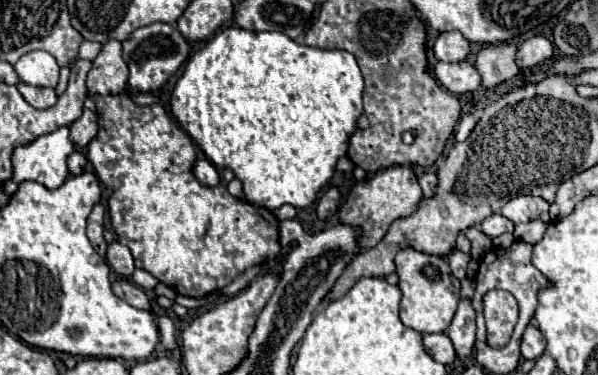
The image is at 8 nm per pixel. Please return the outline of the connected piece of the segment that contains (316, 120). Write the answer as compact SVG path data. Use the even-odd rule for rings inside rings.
M226 27L204 49L200 49L188 61L182 77L178 79L178 83L176 83L176 87L172 91L170 107L172 107L172 113L174 113L176 121L178 121L178 125L184 131L190 133L190 137L206 153L206 157L218 169L230 169L236 175L236 179L240 179L246 199L252 205L260 205L260 207L266 207L266 209L274 211L274 209L278 209L278 207L282 207L286 203L294 205L294 207L308 207L308 205L312 205L316 201L318 191L334 175L338 159L344 157L346 151L348 151L348 139L356 131L356 121L362 115L362 89L364 89L364 81L362 81L360 67L358 67L354 55L348 53L348 51L318 49L318 47L298 45L296 41L292 41L290 37L286 37L284 33L278 33L278 31L256 33L256 31L246 31L246 29L240 29L240 27Z

